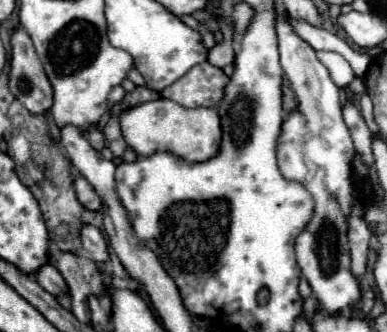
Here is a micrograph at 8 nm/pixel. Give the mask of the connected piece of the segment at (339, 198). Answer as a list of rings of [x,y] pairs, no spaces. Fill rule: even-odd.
[[[277,18],[275,28],[279,38],[281,66],[299,102],[281,126],[277,144],[277,166],[283,178],[301,182],[301,186],[305,186],[315,200],[313,218],[295,240],[297,264],[301,268],[301,274],[311,284],[311,290],[315,292],[323,310],[329,314],[337,314],[361,300],[359,284],[349,272],[347,244],[349,216],[355,202],[351,178],[351,158],[355,154],[355,148],[351,134],[341,118],[339,88],[329,78],[329,70],[325,70],[325,66],[317,60],[315,50],[293,32],[285,18]]]

